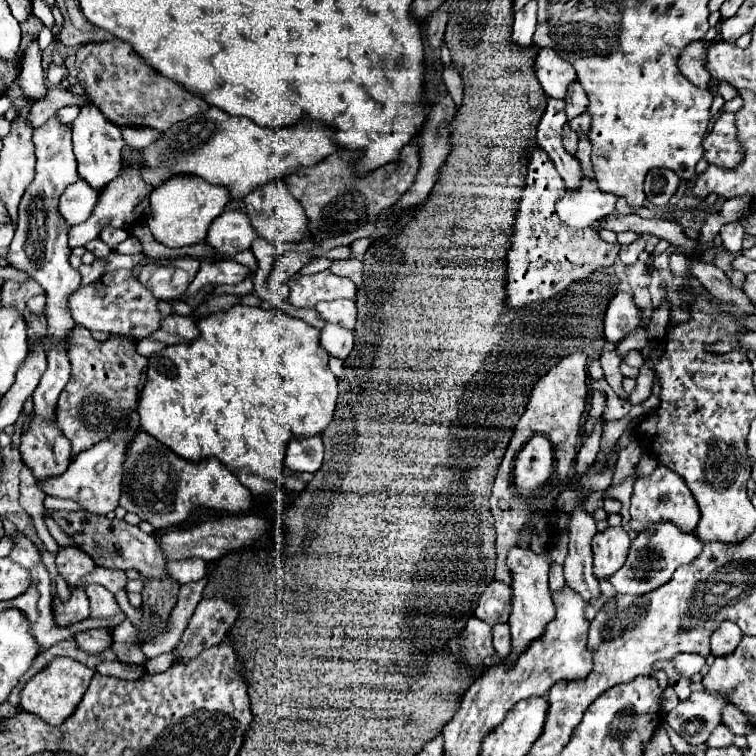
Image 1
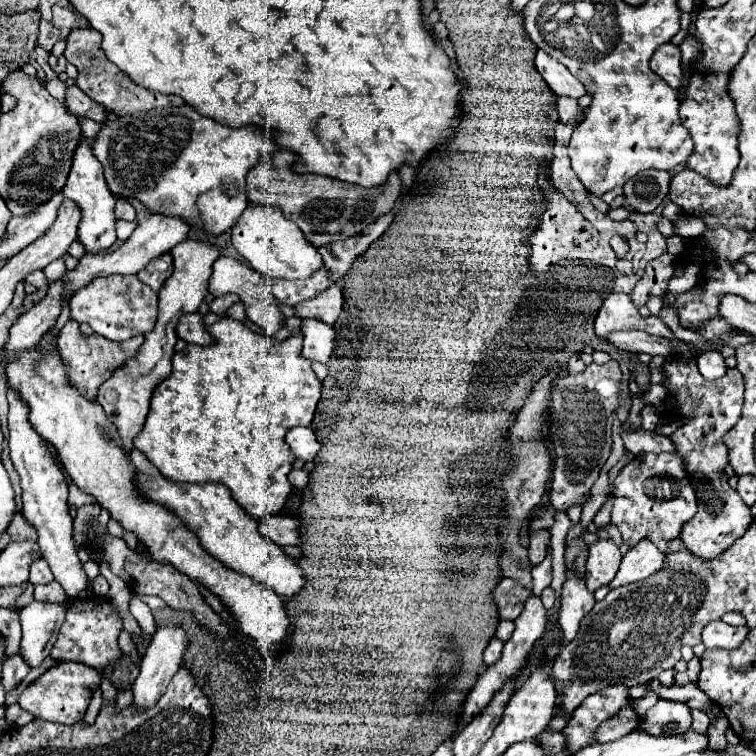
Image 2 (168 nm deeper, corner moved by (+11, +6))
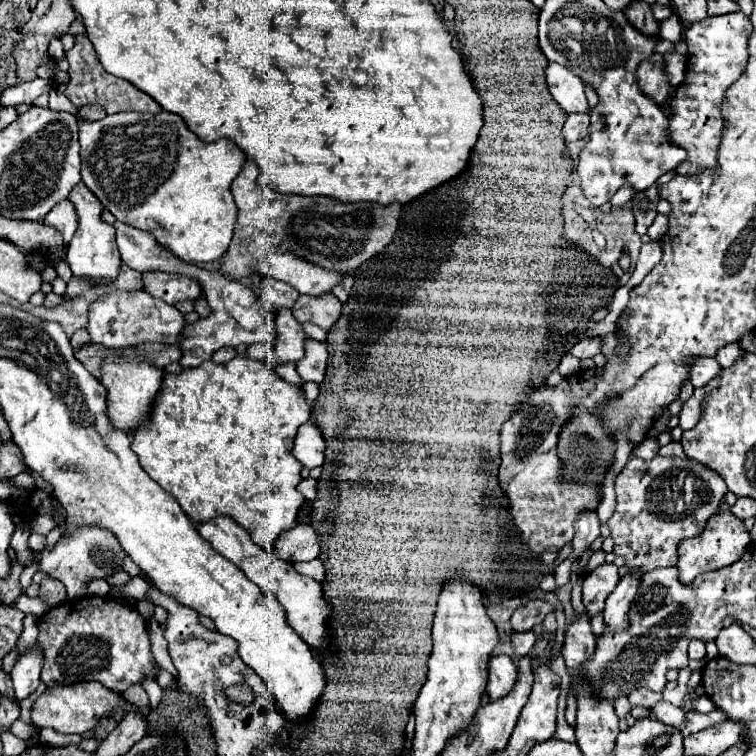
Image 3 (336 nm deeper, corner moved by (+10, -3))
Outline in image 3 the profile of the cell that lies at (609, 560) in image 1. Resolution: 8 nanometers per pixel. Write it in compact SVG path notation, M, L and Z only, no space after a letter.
M603 563L585 577L583 605L591 617L603 611L605 599L617 587L617 583L619 583L619 571L613 563Z

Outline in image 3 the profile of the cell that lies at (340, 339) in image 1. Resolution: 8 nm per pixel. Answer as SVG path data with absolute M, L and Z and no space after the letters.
M313 337L305 339L305 357L303 361L297 361L297 373L303 381L315 381L321 383L325 377L327 367L327 347L323 341L317 341Z

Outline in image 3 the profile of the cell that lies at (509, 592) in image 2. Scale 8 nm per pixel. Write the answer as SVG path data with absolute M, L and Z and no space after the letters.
M531 599L527 605L521 605L511 615L513 631L529 631L535 625L541 625L545 615L553 611L553 607L541 599Z

